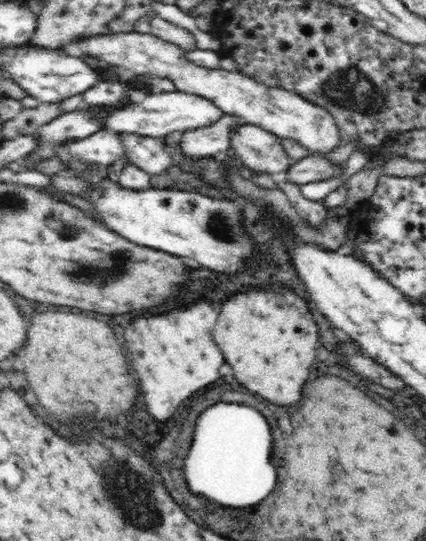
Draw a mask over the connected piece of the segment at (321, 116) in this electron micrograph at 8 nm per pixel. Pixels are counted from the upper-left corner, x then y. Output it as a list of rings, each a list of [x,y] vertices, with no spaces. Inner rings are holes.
[[[133,30],[128,33],[110,33],[87,38],[83,36],[72,42],[87,56],[93,55],[110,65],[127,68],[136,76],[141,76],[144,82],[154,77],[172,80],[178,92],[209,100],[223,113],[235,116],[243,120],[243,123],[259,126],[280,140],[291,139],[300,142],[310,154],[321,153],[323,156],[335,147],[345,144],[341,139],[338,122],[327,110],[292,91],[259,84],[239,71],[197,66],[185,58],[181,47],[151,33]]]

